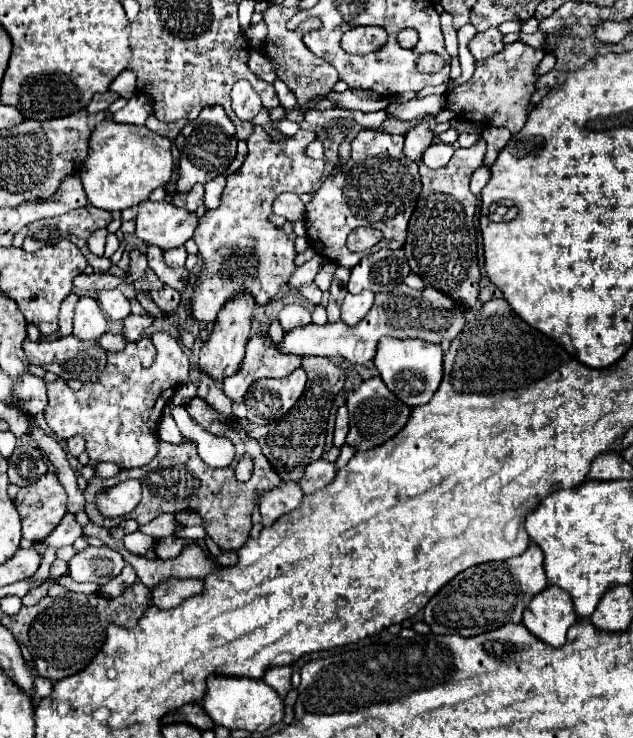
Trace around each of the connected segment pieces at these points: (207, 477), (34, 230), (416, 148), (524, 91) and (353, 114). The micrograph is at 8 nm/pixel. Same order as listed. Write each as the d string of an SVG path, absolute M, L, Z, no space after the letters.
M194 397L186 405L186 411L202 429L214 433L214 435L230 437L230 441L236 447L236 453L252 453L254 473L252 473L250 481L240 483L236 479L234 469L236 469L238 459L234 459L230 467L212 469L198 457L196 445L160 443L160 453L148 465L136 467L136 469L122 469L112 479L94 477L92 481L88 481L88 489L86 489L88 491L88 501L92 503L92 509L94 509L94 499L96 499L98 489L114 487L114 485L118 485L122 481L128 481L128 479L138 479L144 485L144 499L134 509L134 513L128 515L128 519L136 519L142 525L142 523L150 523L152 519L156 519L162 513L194 511L194 513L198 513L202 517L202 525L206 527L208 537L220 547L220 551L238 551L250 537L250 529L252 529L252 519L250 517L252 517L252 509L254 509L254 491L274 489L282 481L276 475L276 471L272 469L272 465L268 463L268 459L262 455L260 445L250 435L246 435L234 421L230 421L230 419L222 417L220 413L216 413L204 399Z
M86 205L86 207L82 207L82 209L70 211L70 213L60 215L60 217L40 219L40 221L34 221L34 223L28 225L28 235L26 235L24 243L22 243L22 249L32 253L32 251L38 251L38 249L42 249L42 247L46 247L46 245L56 245L58 241L68 239L68 241L72 241L72 243L82 251L82 255L86 257L86 261L88 261L94 269L108 271L108 269L112 267L112 261L106 259L106 257L96 257L96 255L92 255L90 249L88 249L88 245L86 245L86 239L88 239L94 231L98 231L98 229L102 229L102 227L108 227L110 221L112 221L112 215L110 215L108 211L100 211L100 209L92 207L92 205Z
M416 123L404 133L404 153L412 159L418 161L422 153L432 145L434 133L426 123Z
M522 41L506 45L494 57L476 63L472 79L446 95L446 109L456 111L462 119L472 123L484 123L488 127L506 127L512 133L518 133L530 109L530 95L536 91L536 73L534 69L542 61L544 51L524 45Z
M350 111L348 119L356 121L360 127L364 129L380 129L382 123L388 119L388 115L384 115L384 111L378 113L360 113L360 111Z

